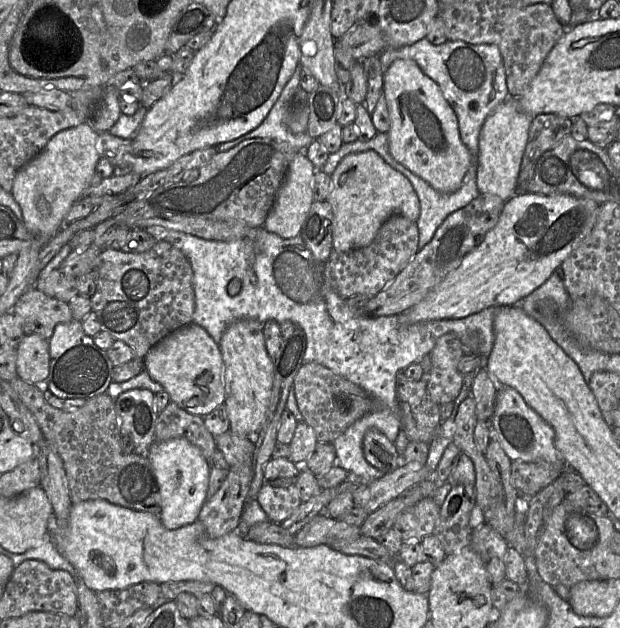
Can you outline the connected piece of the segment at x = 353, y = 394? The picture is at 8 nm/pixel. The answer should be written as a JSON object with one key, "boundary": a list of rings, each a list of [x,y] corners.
{"boundary":[[[315,362],[301,366],[293,388],[297,406],[304,421],[313,428],[318,442],[332,443],[350,425],[375,409],[375,400],[362,388]]]}

